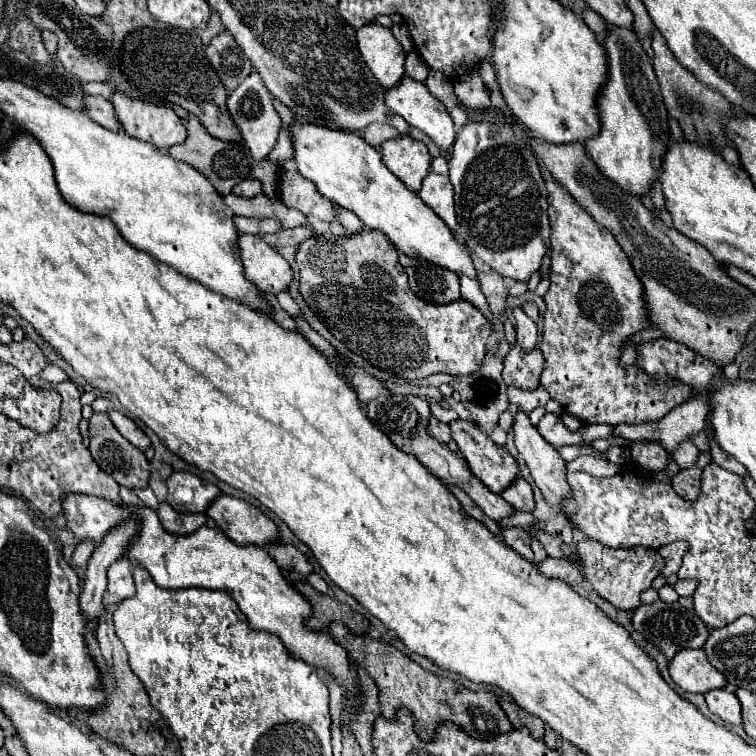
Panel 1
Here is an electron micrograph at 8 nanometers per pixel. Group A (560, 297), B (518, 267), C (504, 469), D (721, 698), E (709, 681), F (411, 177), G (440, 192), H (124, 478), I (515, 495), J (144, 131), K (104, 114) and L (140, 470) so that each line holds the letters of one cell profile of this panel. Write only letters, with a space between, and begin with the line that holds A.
A
B
C
D
E
F
G
H L
I
J
K

